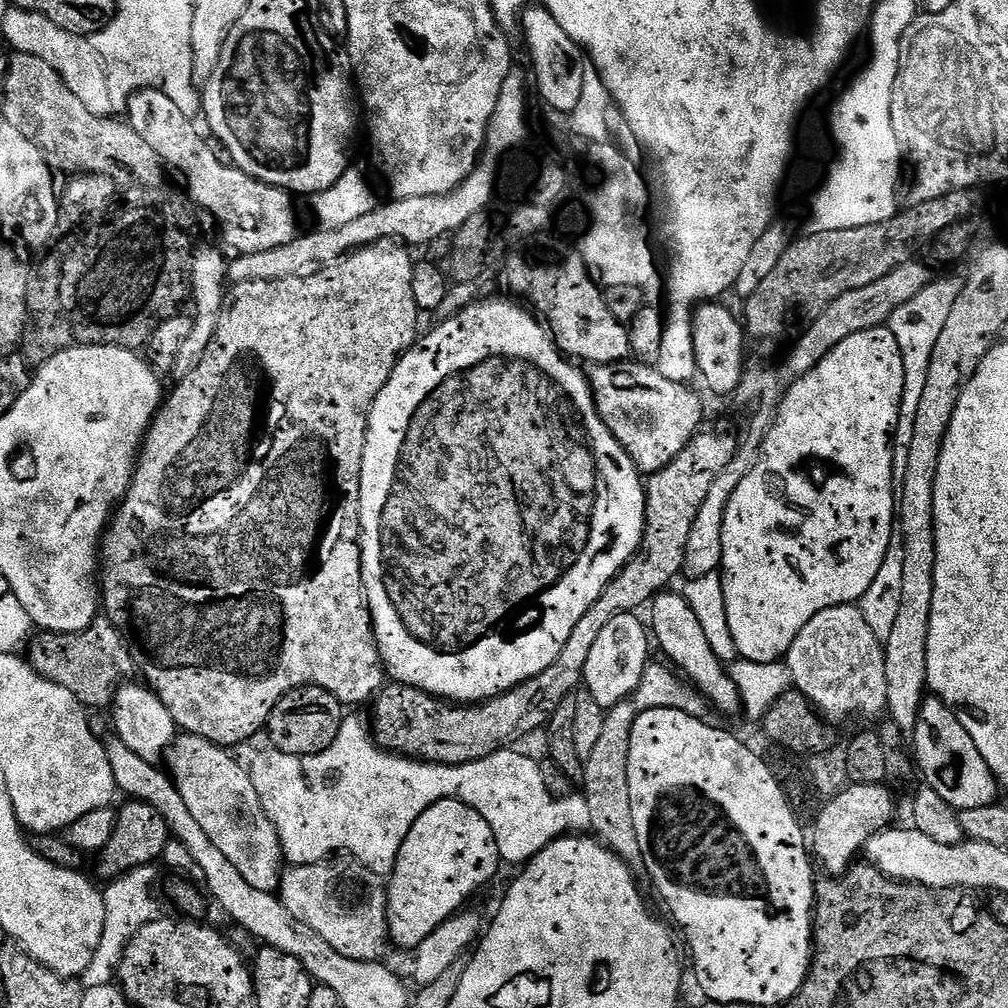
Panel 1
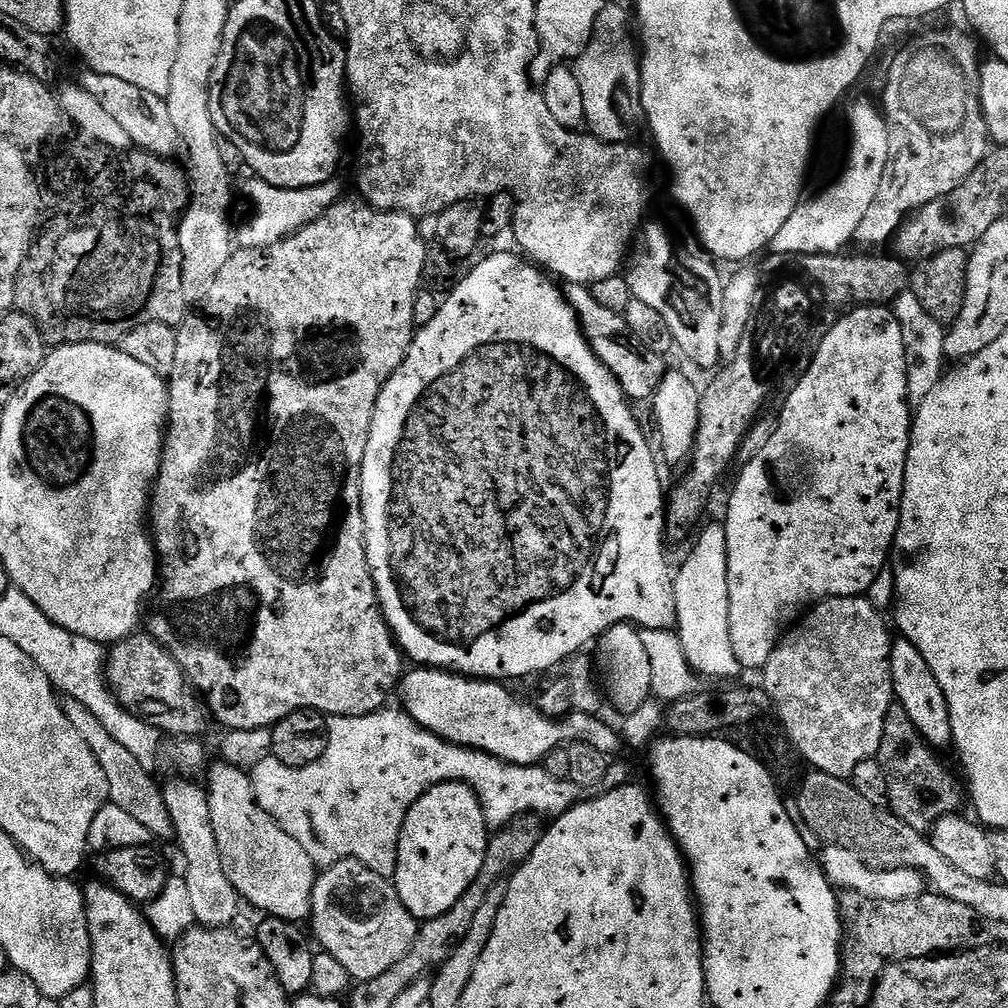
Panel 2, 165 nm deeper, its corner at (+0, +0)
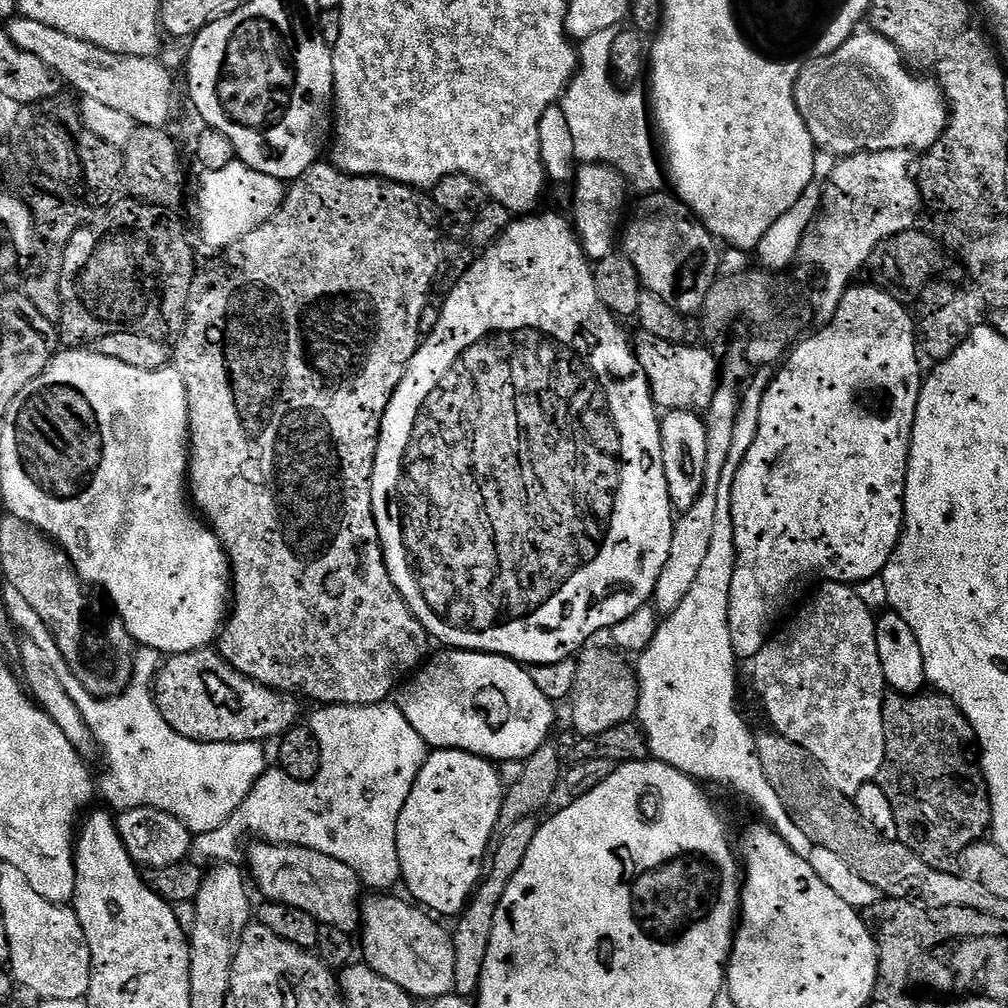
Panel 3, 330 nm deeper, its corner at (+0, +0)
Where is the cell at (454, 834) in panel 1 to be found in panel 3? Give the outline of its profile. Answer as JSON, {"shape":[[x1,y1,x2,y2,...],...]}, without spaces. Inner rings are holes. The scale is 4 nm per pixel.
{"shape":[[453,748,429,751,428,761,410,790,410,798,406,798,406,806,402,806,402,814,398,814,400,878,403,887,408,887,407,895,419,907,440,918,459,917,467,908,486,868,486,857,494,840,492,832,497,831,505,791,506,785,493,761]]}

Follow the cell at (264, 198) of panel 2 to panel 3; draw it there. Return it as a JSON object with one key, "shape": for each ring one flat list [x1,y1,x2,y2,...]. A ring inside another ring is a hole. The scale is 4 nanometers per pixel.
{"shape":[[232,160,230,166,204,172,201,177,196,208,200,211,200,240,208,248,228,249,250,230,258,230,258,226,272,219,284,201,285,181,270,178,270,174,262,174,241,160]]}

